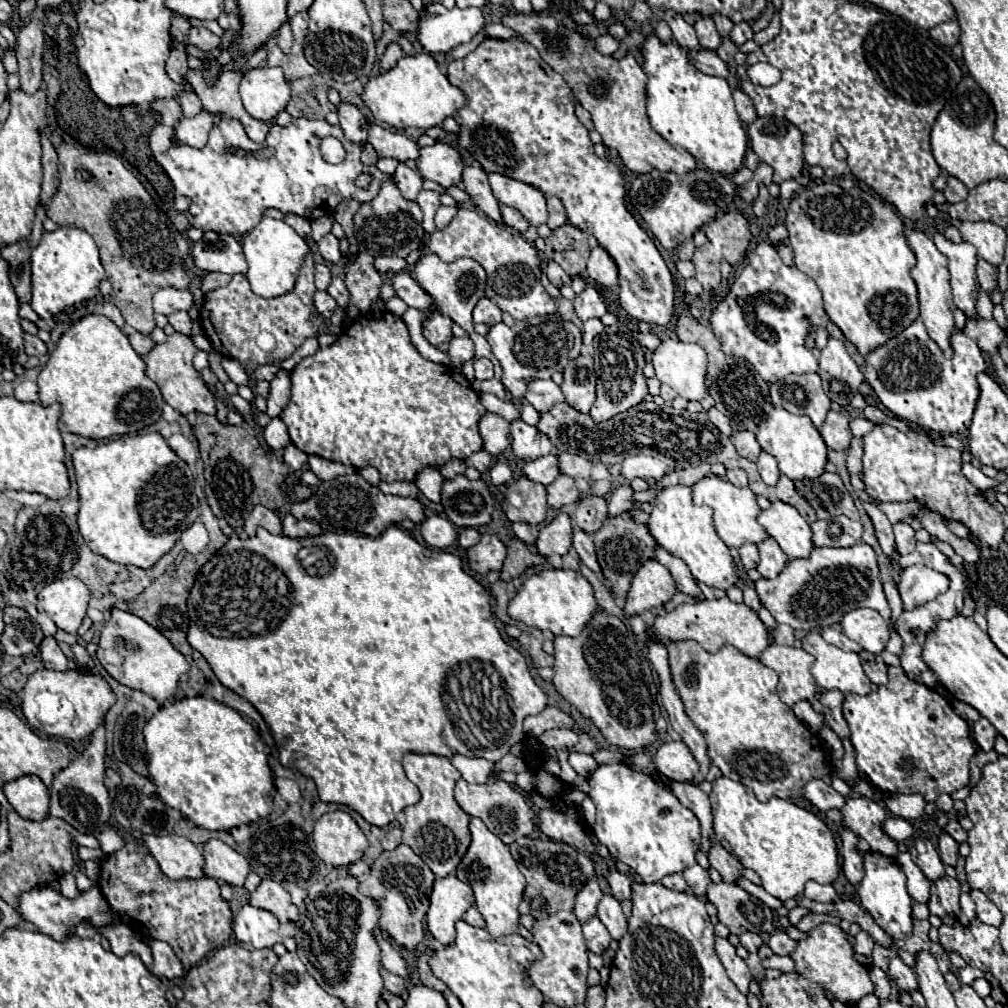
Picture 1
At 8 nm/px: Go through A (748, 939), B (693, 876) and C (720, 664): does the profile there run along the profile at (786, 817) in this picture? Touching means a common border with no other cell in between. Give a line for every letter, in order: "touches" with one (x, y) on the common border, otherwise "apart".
A: apart
B: apart
C: touches (753, 791)

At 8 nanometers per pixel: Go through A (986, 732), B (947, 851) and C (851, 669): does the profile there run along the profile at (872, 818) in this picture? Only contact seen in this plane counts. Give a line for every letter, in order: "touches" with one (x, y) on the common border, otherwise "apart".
A: apart
B: apart
C: apart

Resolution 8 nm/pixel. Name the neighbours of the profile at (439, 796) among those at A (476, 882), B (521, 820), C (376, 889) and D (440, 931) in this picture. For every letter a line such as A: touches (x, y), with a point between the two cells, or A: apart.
A: touches (468, 846)
B: touches (457, 801)
C: touches (420, 857)
D: touches (445, 875)

